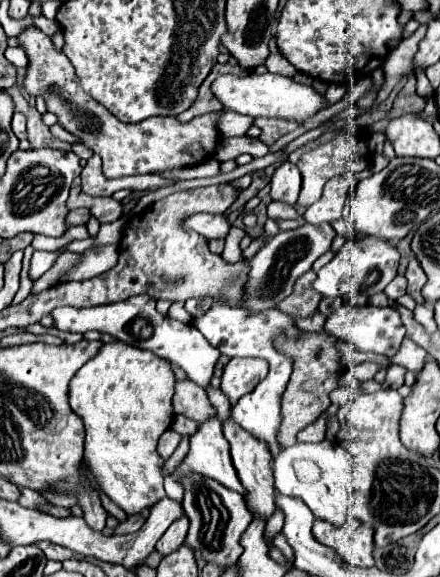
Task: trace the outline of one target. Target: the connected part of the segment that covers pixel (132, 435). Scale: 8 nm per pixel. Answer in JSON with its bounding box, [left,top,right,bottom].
[69,341,175,513]

